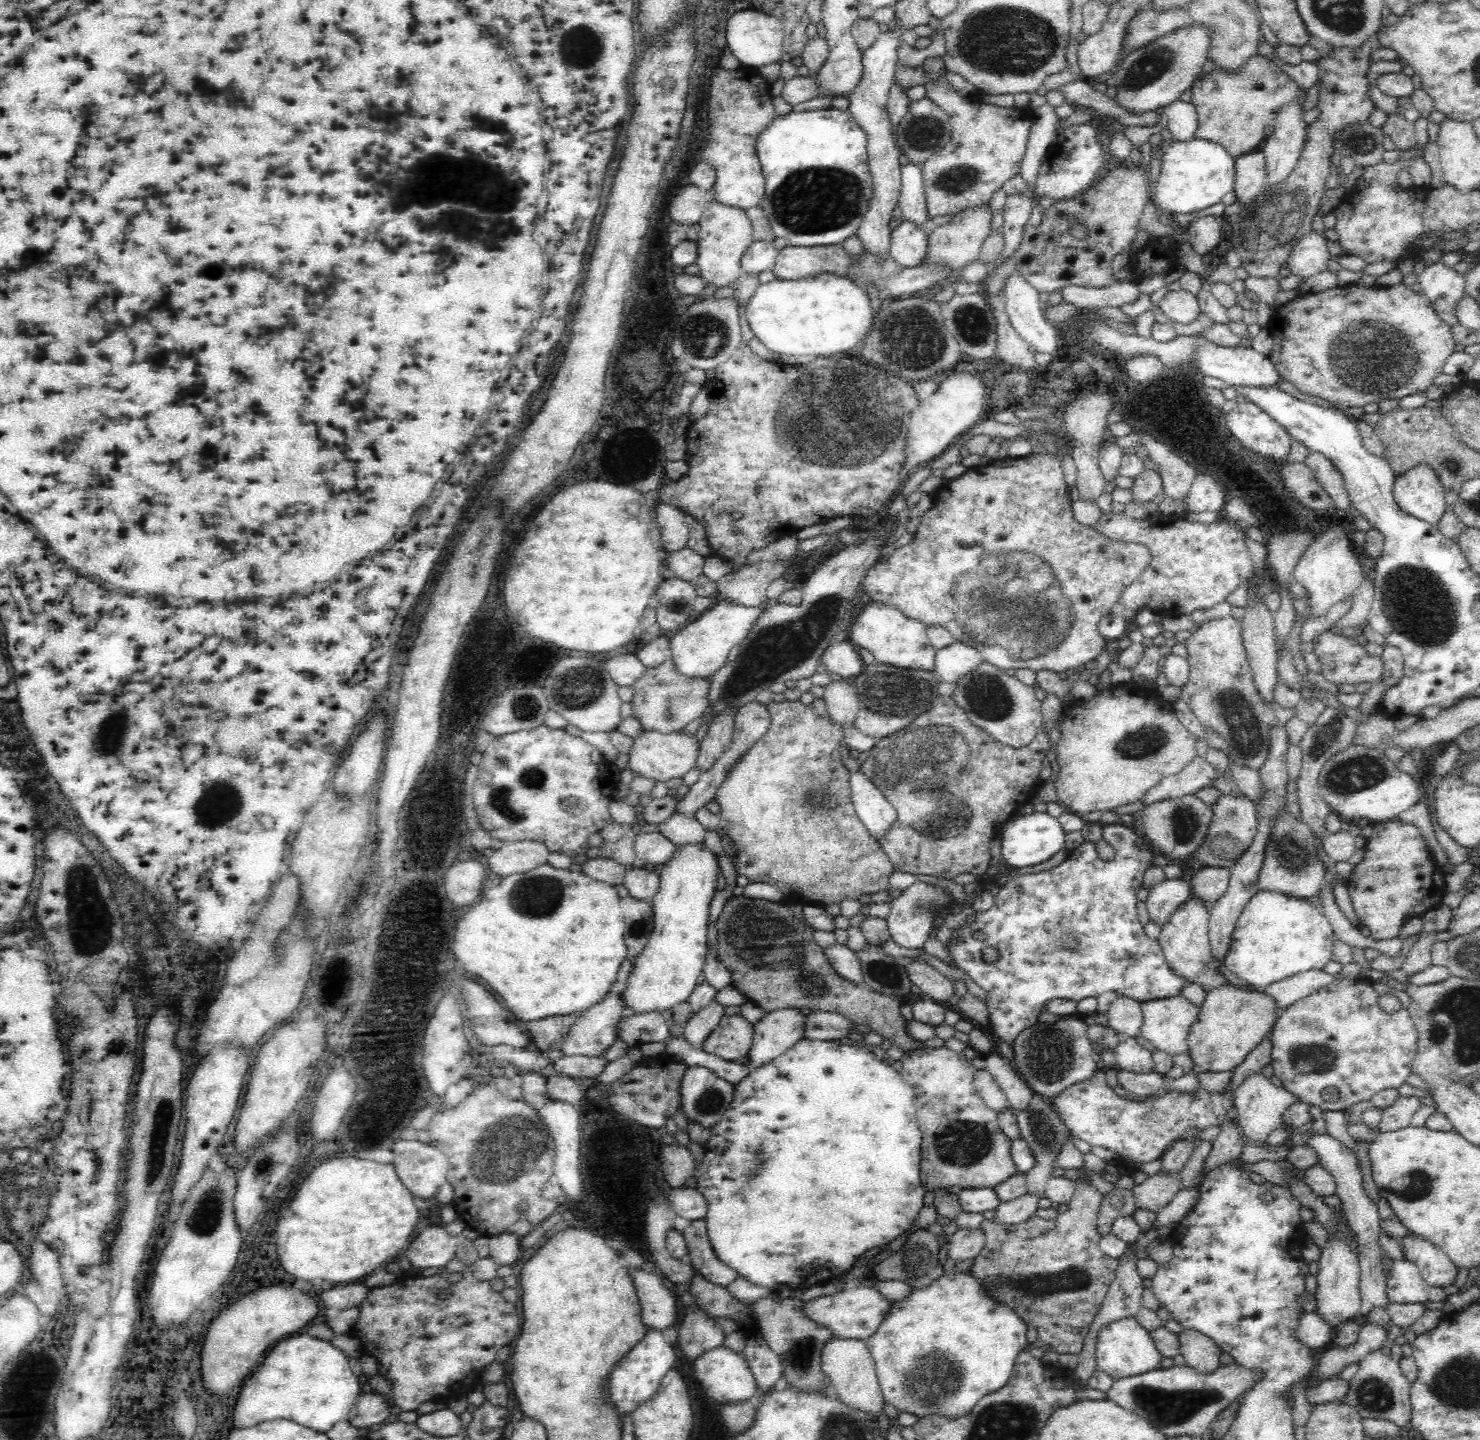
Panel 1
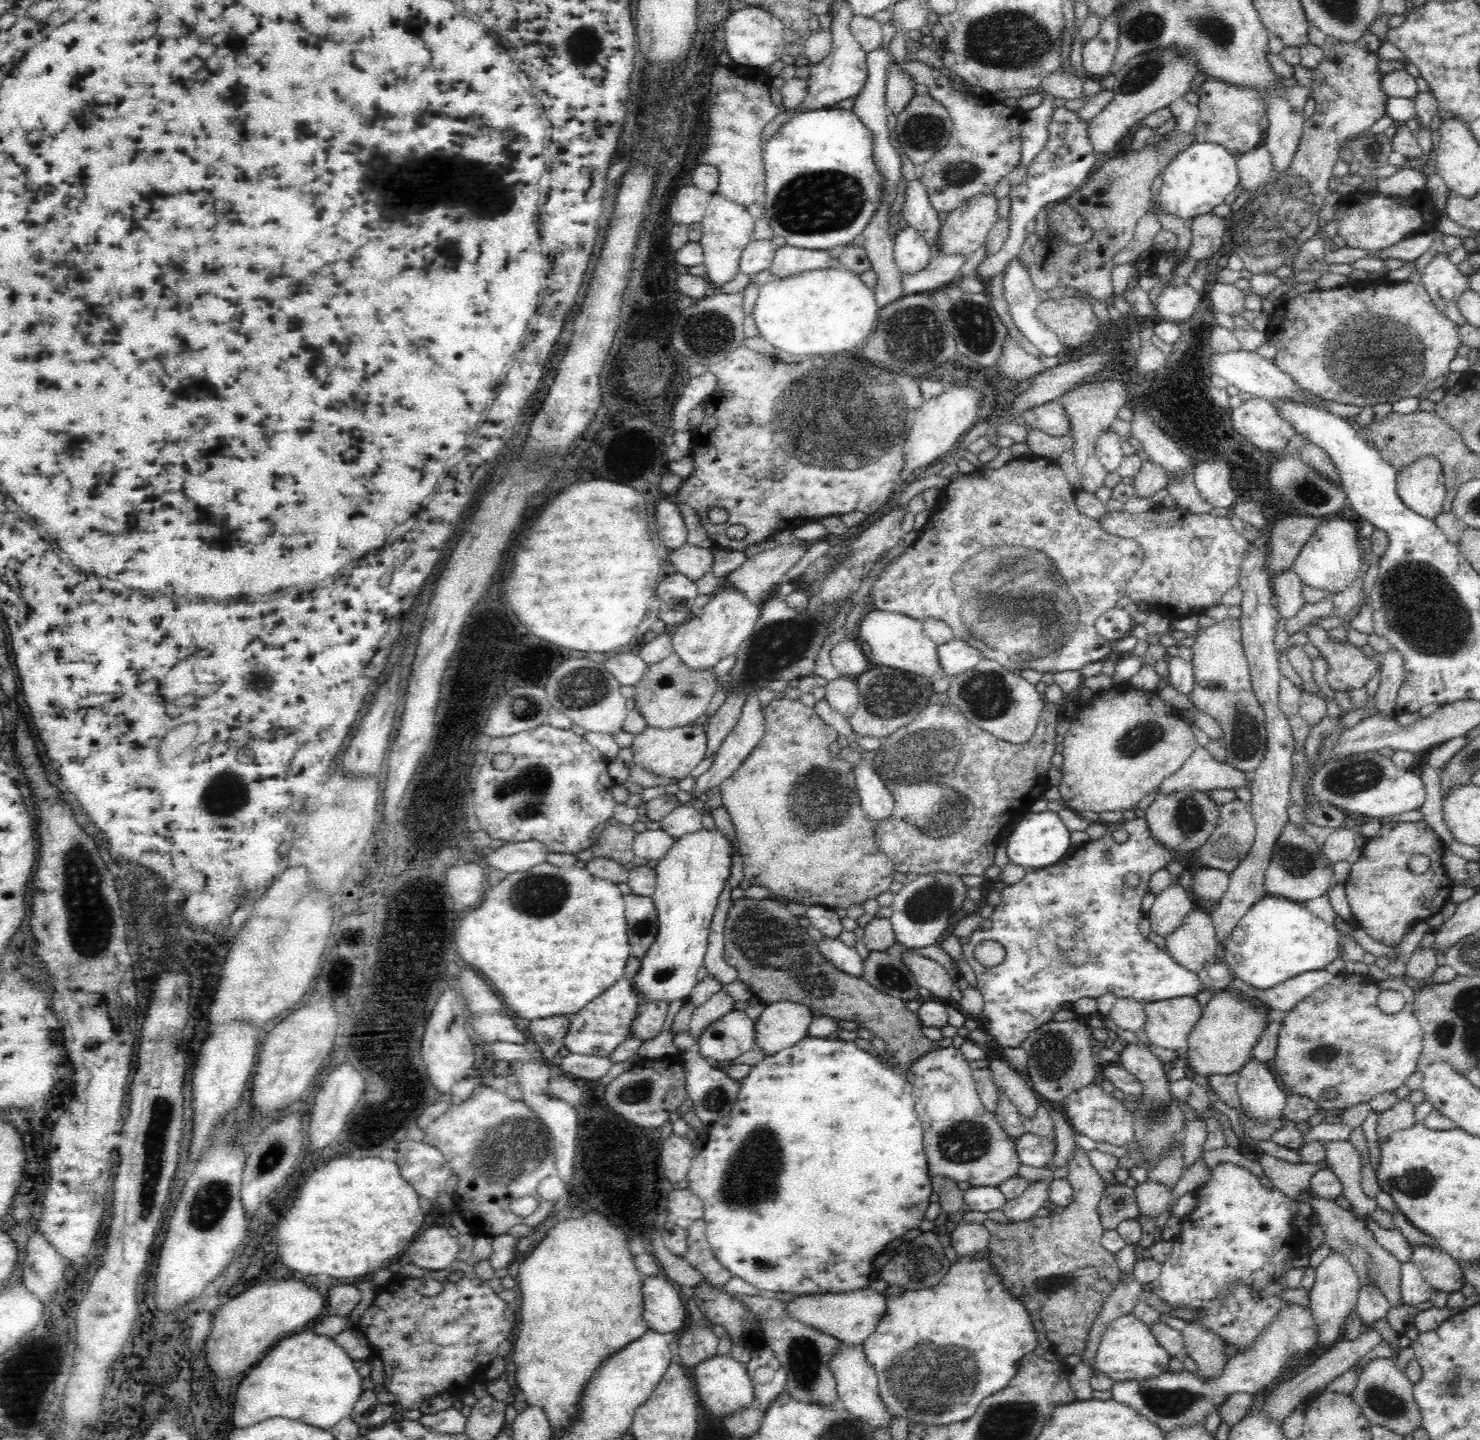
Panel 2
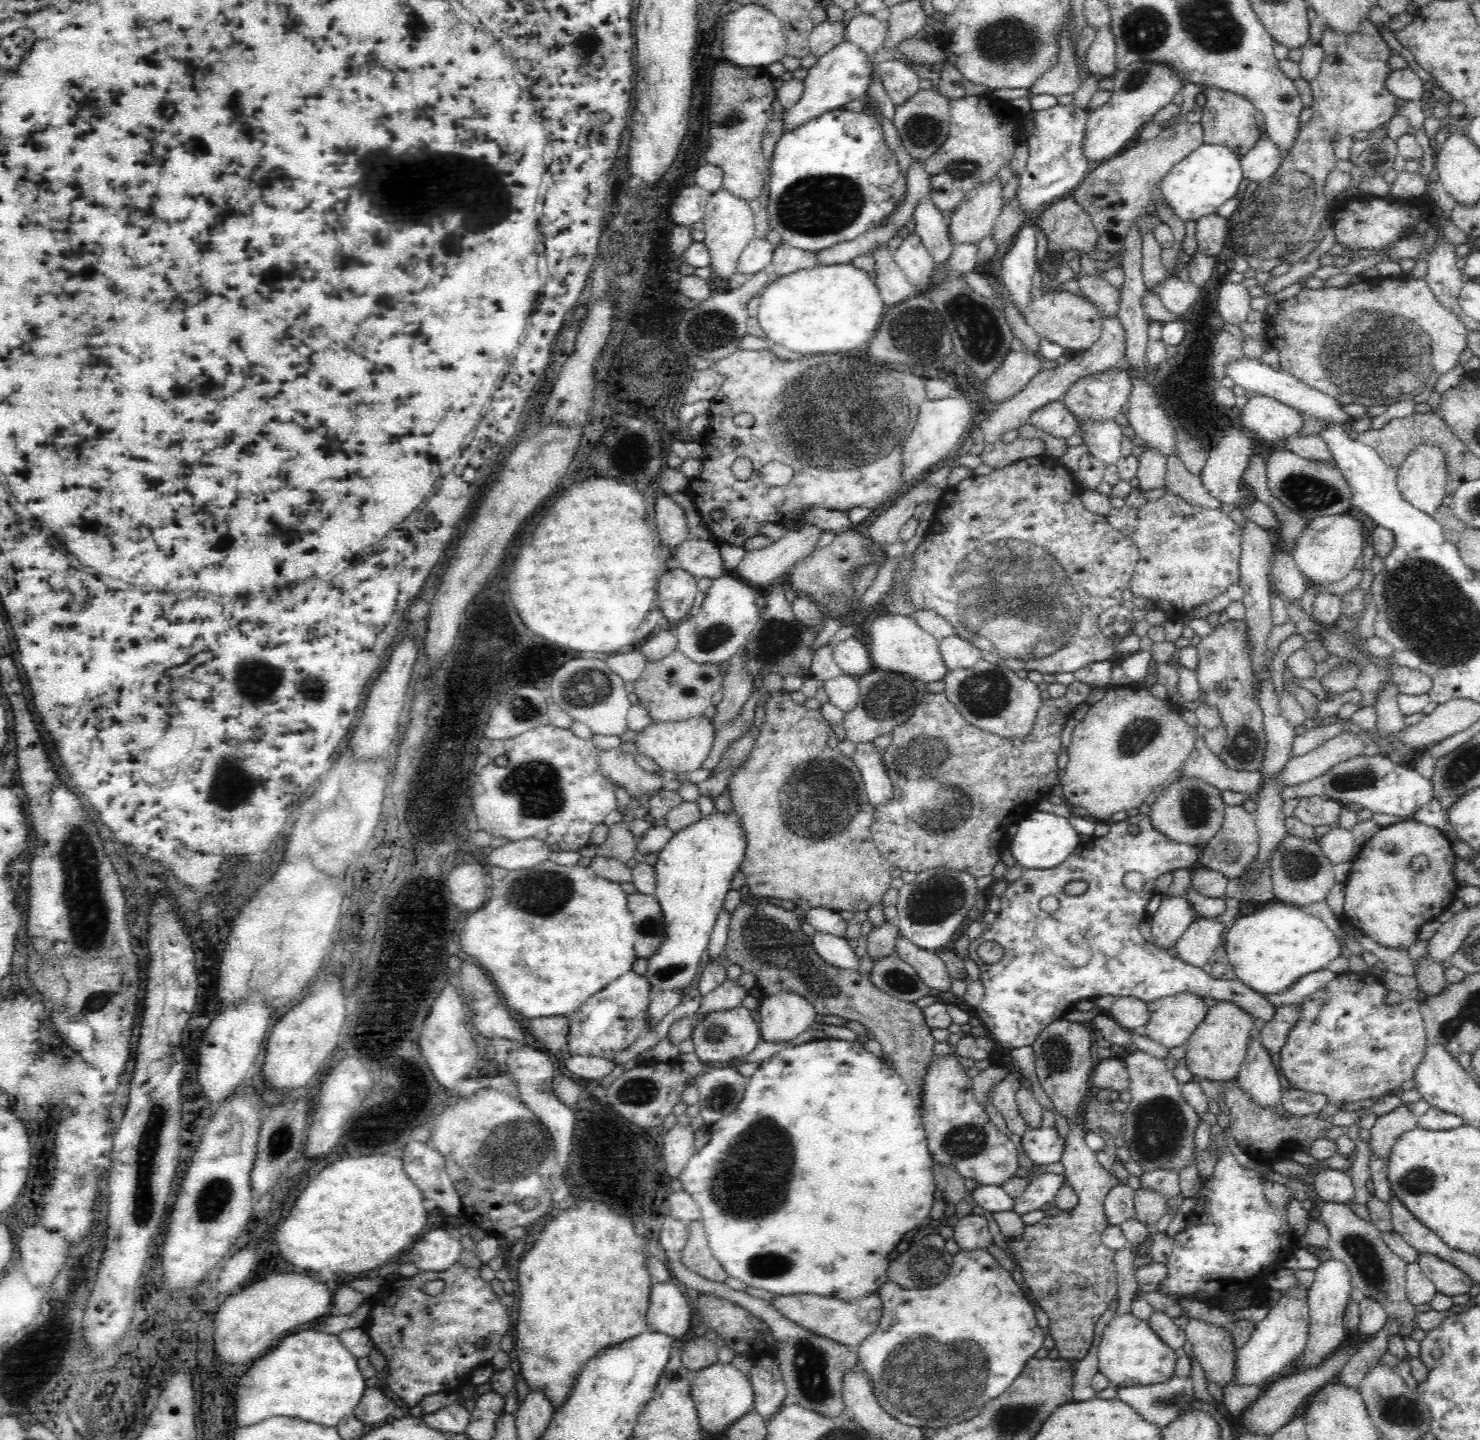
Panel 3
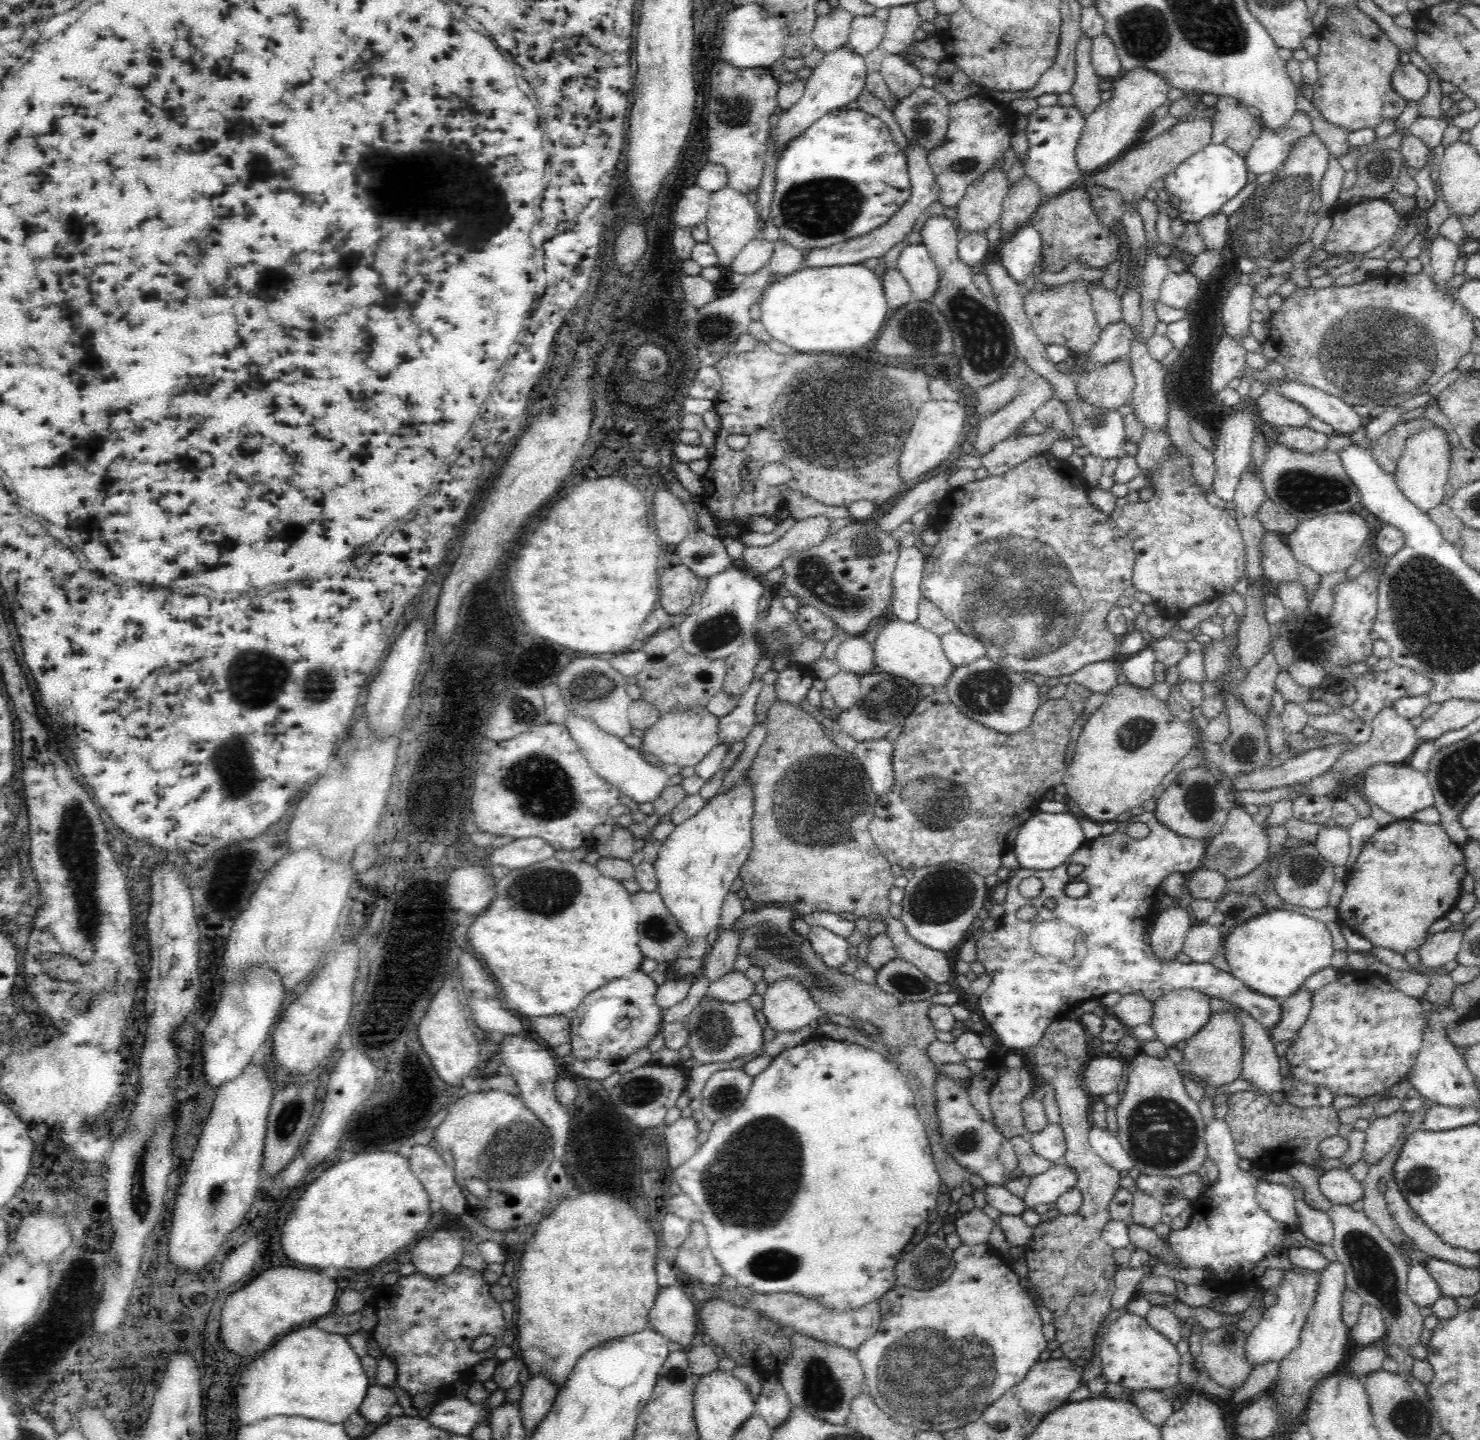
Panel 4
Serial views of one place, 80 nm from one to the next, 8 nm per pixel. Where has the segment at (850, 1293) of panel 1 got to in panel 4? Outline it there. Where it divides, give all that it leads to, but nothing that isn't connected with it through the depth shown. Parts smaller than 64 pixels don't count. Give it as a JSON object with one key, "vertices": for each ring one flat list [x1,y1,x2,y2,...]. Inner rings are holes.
{"vertices":[[759,1293,750,1296,749,1302,751,1302,752,1308,764,1317,779,1322,781,1326,787,1326,800,1334,811,1336,828,1344,837,1344,852,1351,855,1351,868,1337,876,1334,881,1321,878,1300,872,1300,872,1302,864,1304,864,1306,852,1308,852,1310,844,1310,844,1312,838,1312,834,1308,828,1308,816,1302,816,1300,796,1293]]}

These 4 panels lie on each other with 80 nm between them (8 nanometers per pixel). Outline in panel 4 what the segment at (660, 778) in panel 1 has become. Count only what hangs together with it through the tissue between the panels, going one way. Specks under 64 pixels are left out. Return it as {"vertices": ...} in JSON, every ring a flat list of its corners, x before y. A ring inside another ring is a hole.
{"vertices":[[706,707,678,709,663,714,653,726,644,730,641,748,654,754,664,768,668,765,695,767,718,744,718,726,718,717,710,714]]}

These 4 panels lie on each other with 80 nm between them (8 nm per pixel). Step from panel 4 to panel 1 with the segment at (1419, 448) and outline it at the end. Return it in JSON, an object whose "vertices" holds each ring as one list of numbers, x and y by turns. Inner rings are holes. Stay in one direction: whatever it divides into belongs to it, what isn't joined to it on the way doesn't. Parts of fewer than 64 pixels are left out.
{"vertices":[[1426,464,1396,476,1392,494,1402,512,1432,526,1438,526,1446,513,1443,485,1436,472]]}

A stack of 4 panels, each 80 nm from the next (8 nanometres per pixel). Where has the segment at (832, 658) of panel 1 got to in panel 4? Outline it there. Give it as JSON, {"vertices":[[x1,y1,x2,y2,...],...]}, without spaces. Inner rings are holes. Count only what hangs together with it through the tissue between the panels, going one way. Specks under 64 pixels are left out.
{"vertices":[[846,636,838,645,834,660,842,671,856,674,870,673,874,664,872,644,863,637]]}

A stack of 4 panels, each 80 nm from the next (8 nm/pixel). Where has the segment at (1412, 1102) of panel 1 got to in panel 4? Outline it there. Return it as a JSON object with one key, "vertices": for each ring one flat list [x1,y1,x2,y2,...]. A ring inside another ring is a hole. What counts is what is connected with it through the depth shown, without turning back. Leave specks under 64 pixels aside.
{"vertices":[[1400,1109,1371,1122,1365,1131,1365,1145,1361,1156,1363,1161,1372,1166,1382,1160,1392,1150,1403,1130,1409,1125,1410,1119,1411,1113]]}

